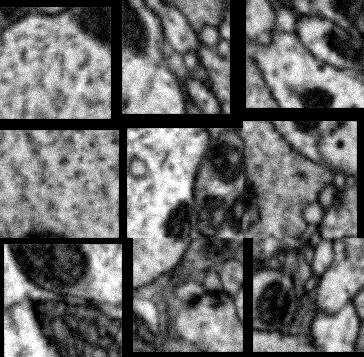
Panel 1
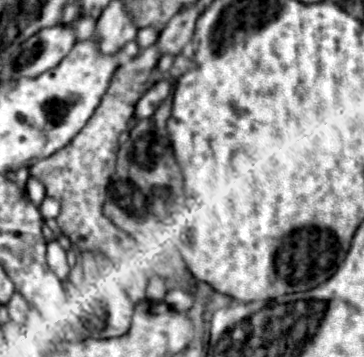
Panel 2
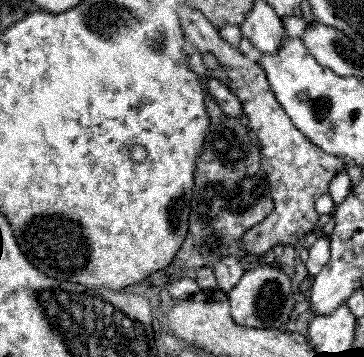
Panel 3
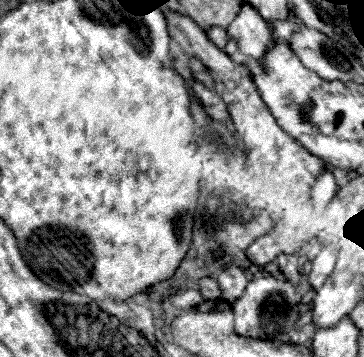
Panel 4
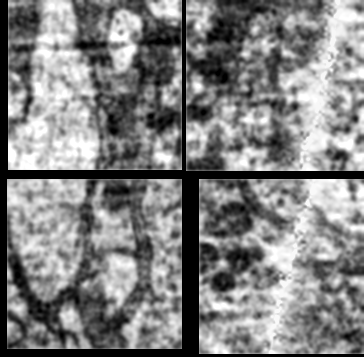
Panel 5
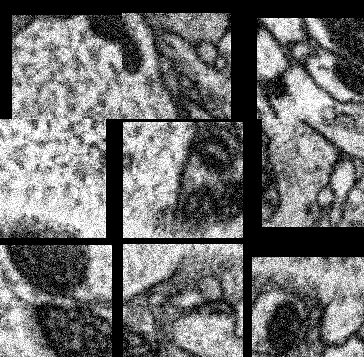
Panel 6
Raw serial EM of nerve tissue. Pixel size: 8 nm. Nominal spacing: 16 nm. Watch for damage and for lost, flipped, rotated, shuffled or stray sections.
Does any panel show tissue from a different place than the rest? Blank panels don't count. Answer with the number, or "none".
5

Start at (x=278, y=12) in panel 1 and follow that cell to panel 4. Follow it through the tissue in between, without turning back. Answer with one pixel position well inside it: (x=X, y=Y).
(x=282, y=30)

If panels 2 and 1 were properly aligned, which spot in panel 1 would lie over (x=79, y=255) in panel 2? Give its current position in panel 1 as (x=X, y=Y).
(x=300, y=252)

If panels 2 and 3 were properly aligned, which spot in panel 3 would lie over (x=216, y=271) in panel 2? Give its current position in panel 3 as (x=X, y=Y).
(x=147, y=260)

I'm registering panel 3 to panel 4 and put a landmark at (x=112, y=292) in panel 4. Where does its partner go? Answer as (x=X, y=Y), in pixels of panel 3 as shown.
(x=109, y=280)

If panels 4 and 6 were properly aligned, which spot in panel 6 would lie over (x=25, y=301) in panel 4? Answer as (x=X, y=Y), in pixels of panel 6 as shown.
(x=16, y=305)

